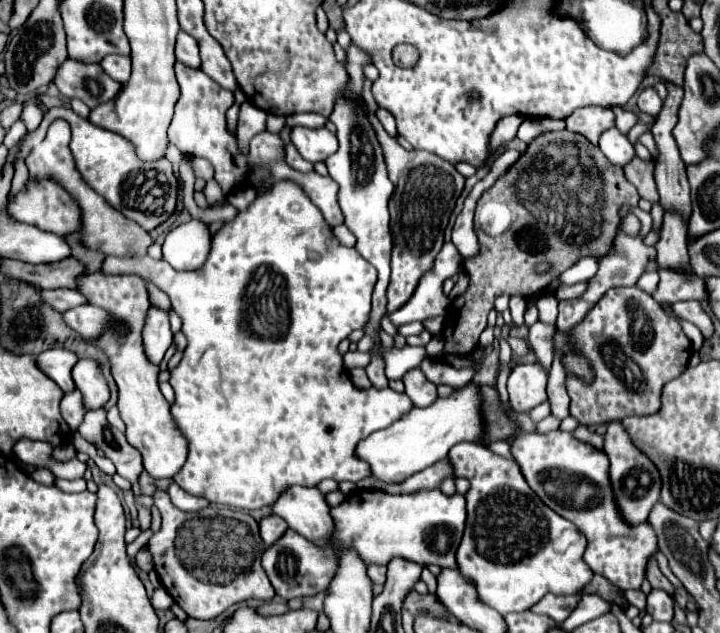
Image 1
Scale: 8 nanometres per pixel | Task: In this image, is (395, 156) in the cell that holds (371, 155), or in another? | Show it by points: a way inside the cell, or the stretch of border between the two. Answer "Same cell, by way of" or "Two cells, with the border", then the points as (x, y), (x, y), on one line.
Two cells, with the border (356, 100), (356, 104), (360, 105), (361, 109), (367, 114), (368, 120), (375, 130), (376, 138), (383, 150), (388, 174)

